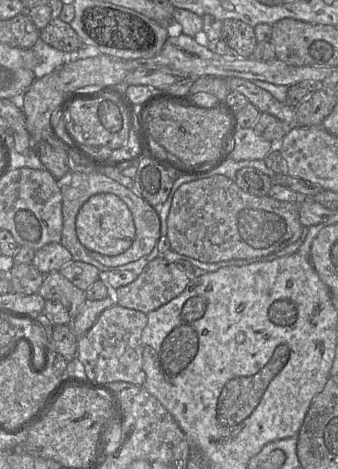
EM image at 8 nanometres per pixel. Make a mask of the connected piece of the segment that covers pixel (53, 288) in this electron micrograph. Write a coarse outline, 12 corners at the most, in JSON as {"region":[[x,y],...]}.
{"region":[[59,271],[44,275],[38,293],[59,300],[71,320],[87,300],[85,291]]}

